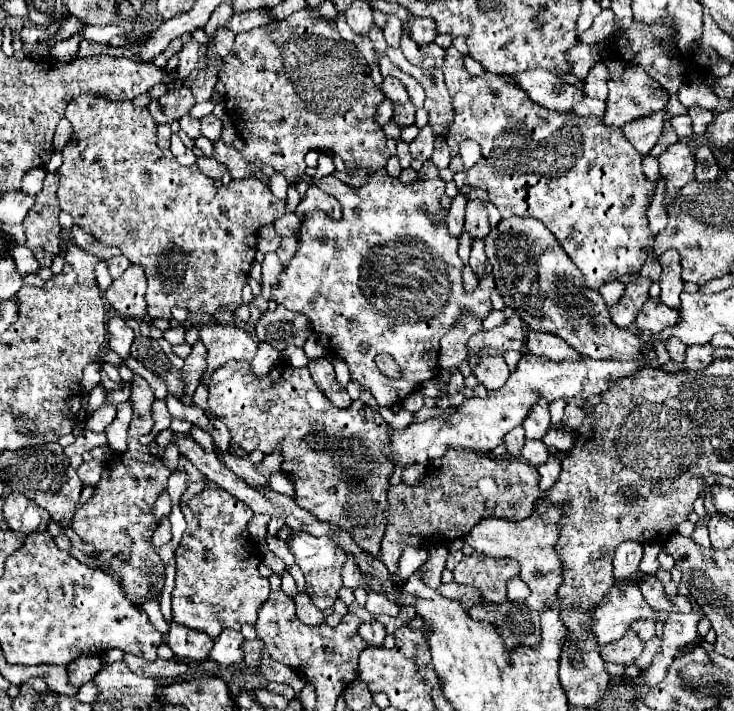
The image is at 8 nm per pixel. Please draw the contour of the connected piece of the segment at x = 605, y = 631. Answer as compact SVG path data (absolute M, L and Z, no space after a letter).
M616 584L608 596L594 608L590 616L590 630L596 636L598 646L606 646L624 636L626 628L640 618L654 618L664 622L666 612L654 612L642 598L636 584Z

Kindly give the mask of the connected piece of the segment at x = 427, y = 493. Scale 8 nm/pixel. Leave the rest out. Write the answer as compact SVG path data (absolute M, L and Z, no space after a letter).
M450 448L442 458L436 458L428 464L426 476L418 486L390 486L390 506L386 516L388 524L382 538L380 560L394 576L406 546L418 546L424 550L448 546L452 540L466 538L480 520L490 516L524 520L528 514L532 514L534 502L540 496L538 482L540 474L532 464L506 456L496 458L464 448Z

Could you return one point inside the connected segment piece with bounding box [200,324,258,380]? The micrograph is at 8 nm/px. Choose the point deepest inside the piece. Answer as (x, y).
(224, 343)

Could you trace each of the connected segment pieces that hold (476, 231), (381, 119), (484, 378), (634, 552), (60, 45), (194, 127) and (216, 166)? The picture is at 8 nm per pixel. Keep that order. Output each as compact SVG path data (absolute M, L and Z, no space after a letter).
M470 200L466 206L466 232L472 240L484 240L490 232L488 214L482 200Z
M388 98L382 100L382 104L378 106L378 112L376 112L376 122L380 126L386 126L388 122L392 120L392 102Z
M490 356L490 358L482 358L474 366L472 374L478 378L480 384L484 384L488 390L492 390L492 388L500 388L506 384L510 370L502 356Z
M628 540L620 544L614 552L614 576L616 580L630 580L638 572L638 564L642 560L644 544Z
M79 34L72 36L67 40L57 42L51 49L50 55L61 62L72 62L77 57L79 43L82 38Z
M186 114L186 116L180 118L178 122L180 122L180 128L182 128L192 140L200 136L200 120L196 120L196 118L192 118L190 114Z
M198 157L196 163L200 170L213 180L221 179L227 171L226 166L217 162L213 157Z

